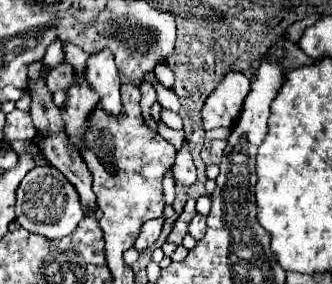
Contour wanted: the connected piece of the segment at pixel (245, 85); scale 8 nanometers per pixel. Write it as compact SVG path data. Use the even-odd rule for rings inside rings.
M228 72L224 80L214 88L202 108L204 130L230 128L240 116L242 104L250 92L250 80L242 72Z

